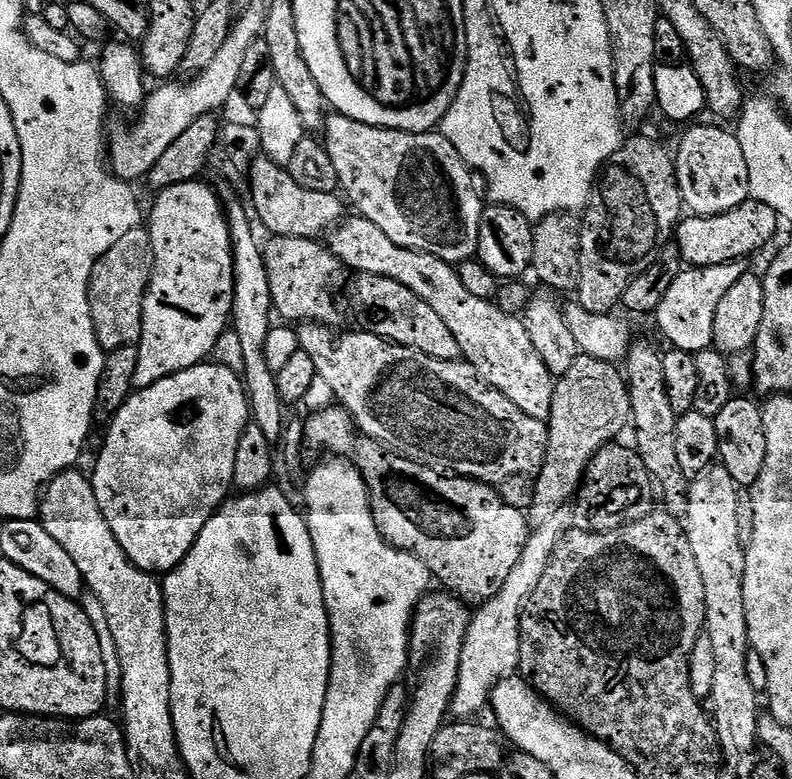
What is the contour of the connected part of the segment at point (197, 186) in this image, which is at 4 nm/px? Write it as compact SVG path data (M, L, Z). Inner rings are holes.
M191 180L190 182L182 182L178 186L170 186L169 188L159 189L156 201L152 204L152 217L147 217L146 227L149 232L150 242L153 244L154 252L154 268L152 274L152 282L148 286L148 293L144 299L142 308L142 334L140 335L140 343L138 345L138 370L134 370L134 378L132 379L133 389L139 390L146 386L154 386L154 382L158 382L167 376L178 374L182 370L194 367L195 364L205 363L209 359L208 356L216 348L216 343L220 340L224 328L229 327L230 317L232 314L232 303L234 302L234 258L232 257L232 230L228 226L228 218L226 215L225 205L220 204L220 200L216 197L216 192L212 188L207 188L204 182L200 180Z

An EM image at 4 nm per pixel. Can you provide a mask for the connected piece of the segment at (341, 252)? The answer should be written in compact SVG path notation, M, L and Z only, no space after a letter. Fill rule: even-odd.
M359 214L353 217L353 220L345 219L339 226L333 228L326 240L327 247L331 248L333 254L340 259L341 265L345 269L353 268L353 273L390 278L394 282L402 282L406 290L414 290L414 294L418 294L418 298L422 298L422 302L426 302L426 306L431 306L442 317L442 322L446 322L450 334L454 334L454 339L458 341L461 357L478 370L478 374L486 383L506 394L506 398L510 398L510 402L514 402L514 406L518 406L522 414L547 421L552 409L556 380L546 362L542 362L538 350L534 350L534 342L530 342L530 334L523 319L519 315L505 312L499 303L491 299L483 300L470 294L462 284L457 269L442 258L406 246L398 246L398 242L390 242L390 238L386 238L386 234L382 234L382 230L374 226L374 222Z

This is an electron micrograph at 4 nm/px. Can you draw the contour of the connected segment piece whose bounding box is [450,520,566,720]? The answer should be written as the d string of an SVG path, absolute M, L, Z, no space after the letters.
M556 520L551 524L544 524L535 528L529 533L527 544L523 548L522 558L518 560L518 564L506 576L505 585L500 588L494 599L485 601L473 613L471 626L467 630L466 642L463 643L462 662L459 663L458 686L455 688L455 696L452 699L450 709L457 719L468 720L475 717L472 715L489 705L492 692L497 685L517 673L521 660L521 618L523 610L528 603L529 597L538 588L538 583L541 582L557 546L565 535L566 528L563 528L560 523L561 521Z

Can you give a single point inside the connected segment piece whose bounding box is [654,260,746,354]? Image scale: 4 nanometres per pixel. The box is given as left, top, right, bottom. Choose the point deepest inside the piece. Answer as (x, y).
(686, 318)

